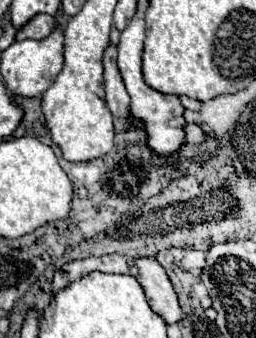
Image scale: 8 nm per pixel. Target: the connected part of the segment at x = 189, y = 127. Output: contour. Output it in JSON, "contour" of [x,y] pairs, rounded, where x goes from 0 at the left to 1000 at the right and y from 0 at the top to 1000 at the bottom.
{"contour":[[[727,364],[719,370],[719,399],[727,399],[734,423],[781,423],[781,417],[797,417],[789,382],[773,370],[758,370],[758,364]]]}

